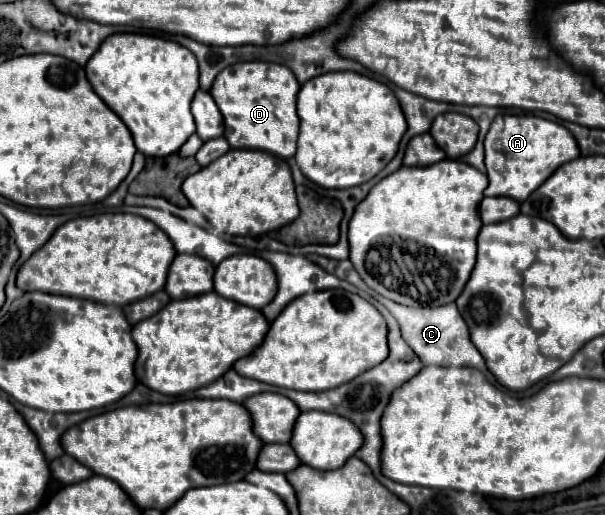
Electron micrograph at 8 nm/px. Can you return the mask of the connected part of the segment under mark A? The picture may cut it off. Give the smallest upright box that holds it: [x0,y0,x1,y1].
[484,114,580,202]

